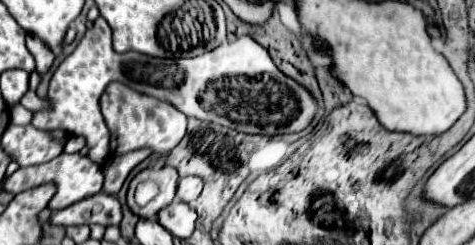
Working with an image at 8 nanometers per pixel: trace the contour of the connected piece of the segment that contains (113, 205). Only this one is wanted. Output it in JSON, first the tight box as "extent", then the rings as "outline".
{"extent":[53,192,121,226],"outline":[[[99,192],[81,202],[75,202],[63,210],[53,212],[53,224],[61,226],[81,226],[81,224],[101,224],[101,226],[119,226],[121,222],[121,204],[117,196]]]}

